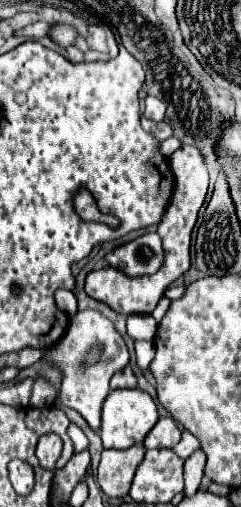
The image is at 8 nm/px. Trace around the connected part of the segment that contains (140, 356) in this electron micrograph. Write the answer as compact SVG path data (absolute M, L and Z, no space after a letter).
M135 341L135 355L137 355L137 365L139 369L149 369L149 363L155 357L155 347L151 341Z

